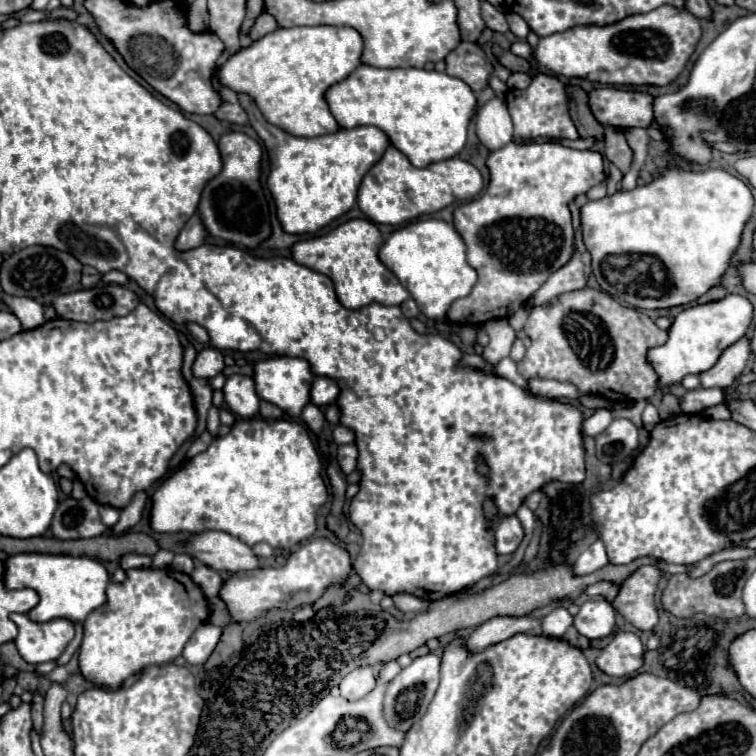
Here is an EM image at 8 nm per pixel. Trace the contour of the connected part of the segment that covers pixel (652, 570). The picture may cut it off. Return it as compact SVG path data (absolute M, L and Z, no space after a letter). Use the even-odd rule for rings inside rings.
M655 565L637 569L621 583L617 597L611 603L619 615L641 631L651 631L657 625L657 575L661 575L661 571Z

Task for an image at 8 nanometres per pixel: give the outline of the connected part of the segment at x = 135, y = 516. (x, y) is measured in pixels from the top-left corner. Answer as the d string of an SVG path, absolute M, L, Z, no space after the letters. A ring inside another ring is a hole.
M145 491L135 493L133 499L129 501L129 505L121 509L121 517L119 517L119 521L115 523L113 531L115 531L115 533L123 533L123 531L127 531L129 527L133 527L133 525L141 519L145 505L147 505L147 493L145 493Z

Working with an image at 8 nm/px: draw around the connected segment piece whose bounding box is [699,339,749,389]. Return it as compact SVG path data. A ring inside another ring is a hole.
M741 339L739 343L727 347L727 351L723 351L719 361L709 371L699 373L701 387L703 389L729 387L743 373L747 359L749 359L749 341Z

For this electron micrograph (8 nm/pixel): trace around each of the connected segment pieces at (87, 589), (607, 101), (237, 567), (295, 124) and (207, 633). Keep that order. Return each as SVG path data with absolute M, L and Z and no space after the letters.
M21 553L7 559L5 583L9 589L29 587L39 593L39 605L27 613L33 621L47 623L53 619L67 619L71 623L83 623L89 613L107 603L105 589L109 585L109 575L107 569L91 557Z
M603 87L595 89L589 93L589 105L593 115L597 117L599 123L615 125L615 127L649 127L653 119L653 97L649 93L639 93L639 91L625 91L625 89L615 89L615 87Z
M223 531L193 533L185 541L185 551L215 571L237 573L259 567L259 561L251 547Z
M291 27L277 29L251 47L231 55L217 77L233 91L249 93L265 119L299 137L337 133L341 127L329 111L325 91L361 65L363 39L353 27Z
M211 623L201 625L201 627L193 633L193 637L187 641L185 649L183 649L185 661L191 663L191 665L203 665L203 663L209 659L209 655L213 653L215 645L219 643L221 633L223 633L221 627L215 627L215 625L211 625Z

